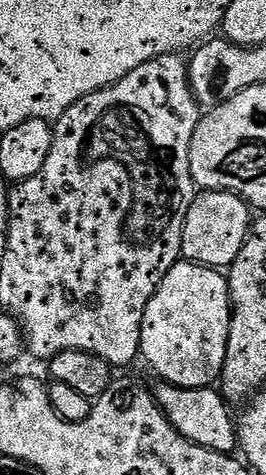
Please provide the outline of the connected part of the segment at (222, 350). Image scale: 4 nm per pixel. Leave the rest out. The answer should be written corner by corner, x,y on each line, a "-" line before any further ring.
178,261
167,273
167,277
163,277
143,313
140,358
149,362
149,367
158,375
158,380
173,384
174,387
195,389
216,384
227,357
229,322
232,316
228,278
218,268

